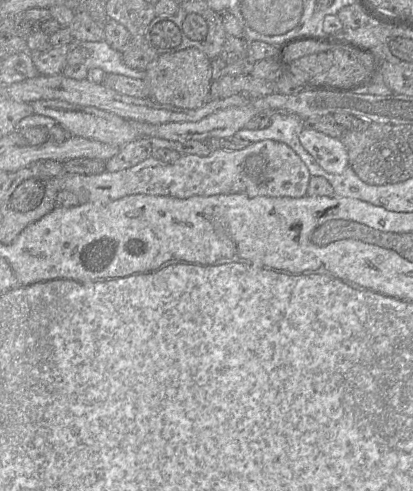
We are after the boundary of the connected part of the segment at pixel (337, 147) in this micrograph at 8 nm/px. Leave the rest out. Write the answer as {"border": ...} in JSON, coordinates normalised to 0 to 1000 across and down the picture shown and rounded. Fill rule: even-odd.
{"border":[[[734,261],[724,271],[724,287],[787,348],[823,354],[843,338],[843,312],[823,281]]]}

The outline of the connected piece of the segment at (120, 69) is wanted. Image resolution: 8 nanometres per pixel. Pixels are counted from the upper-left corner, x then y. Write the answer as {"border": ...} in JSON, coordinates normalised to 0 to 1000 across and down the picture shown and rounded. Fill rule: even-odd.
{"border":[[[254,81],[240,86],[182,84],[165,92],[169,96],[196,94],[215,104],[208,122],[213,143],[245,141],[254,151],[291,151],[312,159],[349,161],[351,143],[310,136],[295,122],[293,106],[269,98]]]}

